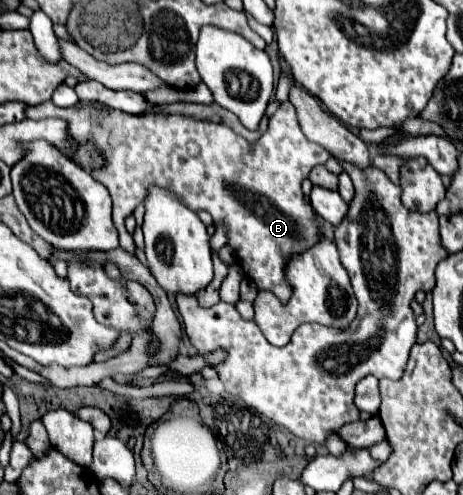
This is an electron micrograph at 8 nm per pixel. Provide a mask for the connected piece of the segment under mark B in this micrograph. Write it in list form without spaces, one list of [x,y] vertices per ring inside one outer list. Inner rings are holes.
[[[45,101],[45,103],[39,103],[39,105],[29,107],[29,109],[27,109],[27,117],[29,117],[29,119],[51,119],[51,117],[63,119],[63,121],[67,123],[69,135],[71,135],[75,141],[79,141],[81,145],[83,145],[83,143],[93,143],[93,145],[97,145],[97,149],[101,151],[101,157],[103,157],[103,167],[101,167],[101,169],[95,169],[91,175],[93,175],[99,183],[103,183],[103,185],[107,187],[107,191],[111,193],[111,199],[113,199],[113,223],[115,223],[115,227],[117,227],[119,233],[119,245],[121,249],[125,249],[125,251],[129,251],[131,255],[135,255],[135,243],[132,235],[126,230],[125,220],[127,219],[127,215],[131,215],[133,209],[143,201],[143,197],[145,197],[145,193],[147,193],[147,187],[153,185],[153,183],[157,183],[157,185],[161,185],[161,187],[167,187],[169,191],[175,191],[175,193],[185,201],[187,207],[193,207],[193,211],[207,211],[207,213],[211,213],[213,223],[215,223],[215,225],[223,225],[223,227],[227,229],[229,245],[233,247],[233,251],[235,251],[235,255],[237,255],[239,267],[243,269],[243,273],[245,273],[247,277],[251,275],[251,279],[257,283],[259,289],[269,289],[269,291],[273,291],[283,303],[291,297],[291,289],[289,289],[289,285],[287,285],[287,281],[285,281],[285,277],[283,277],[283,265],[285,265],[285,261],[287,261],[289,255],[301,253],[301,251],[309,249],[309,247],[315,243],[317,233],[319,233],[319,225],[317,225],[317,221],[313,219],[313,209],[311,209],[309,203],[303,201],[301,181],[309,177],[311,169],[313,169],[317,163],[319,163],[319,165],[325,165],[325,161],[329,159],[329,153],[327,153],[321,145],[311,143],[309,139],[305,139],[305,133],[301,131],[301,125],[297,123],[297,111],[293,111],[293,105],[291,105],[289,101],[281,103],[281,107],[273,113],[273,117],[271,117],[271,121],[269,121],[269,129],[261,135],[261,139],[255,143],[253,149],[251,149],[251,145],[249,145],[241,135],[233,133],[233,131],[231,131],[227,125],[223,125],[223,123],[197,121],[197,119],[189,119],[189,117],[181,117],[181,115],[167,115],[167,117],[159,117],[159,115],[129,115],[129,113],[123,113],[123,111],[117,111],[117,109],[109,109],[109,107],[103,105],[103,103],[85,103],[85,101],[77,101],[77,103],[71,105],[71,107],[57,107],[57,105],[53,105],[53,101]]]

